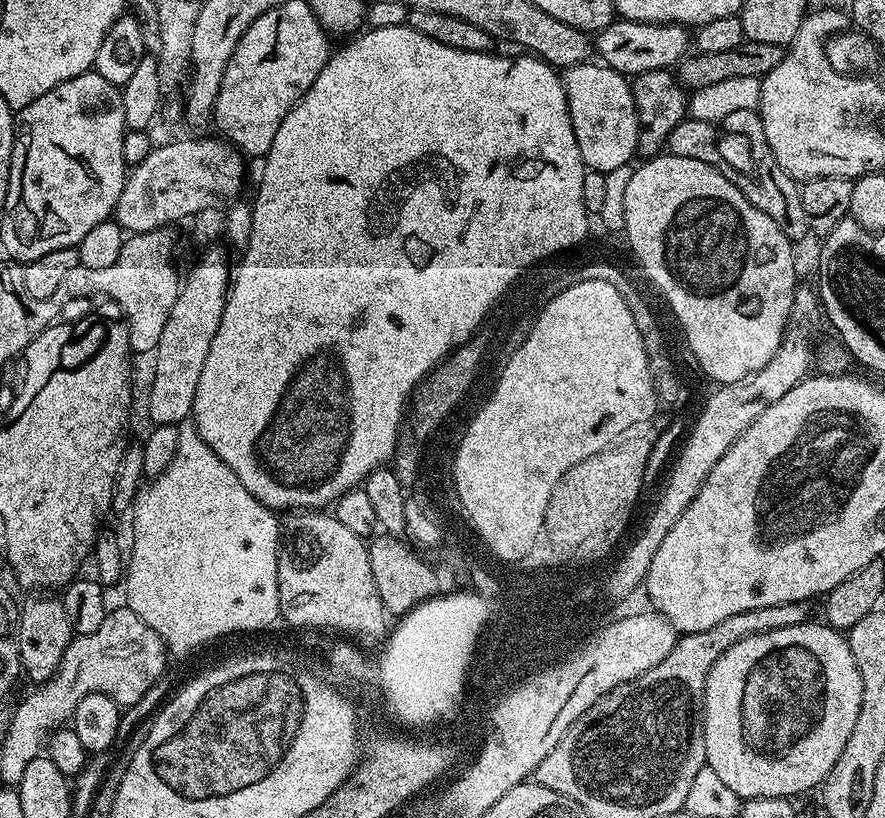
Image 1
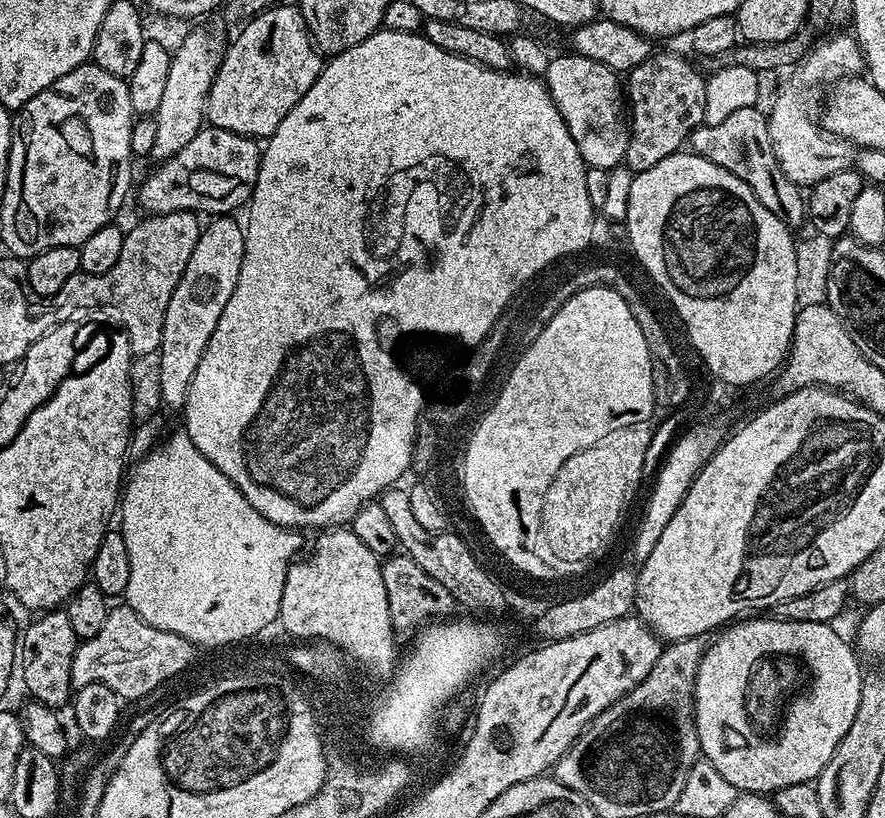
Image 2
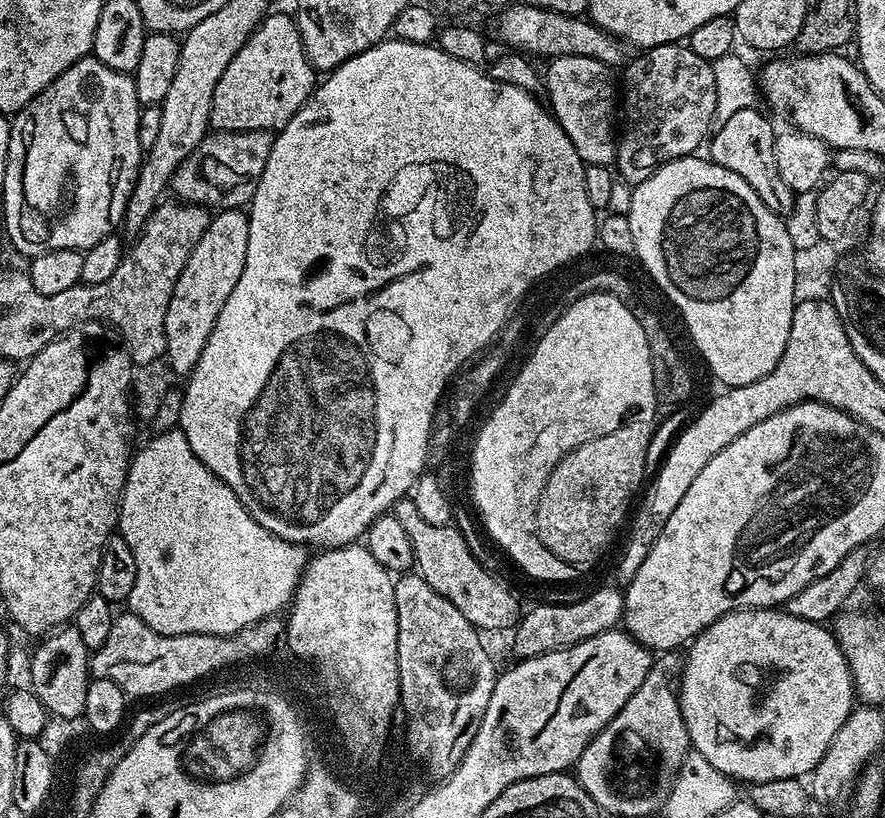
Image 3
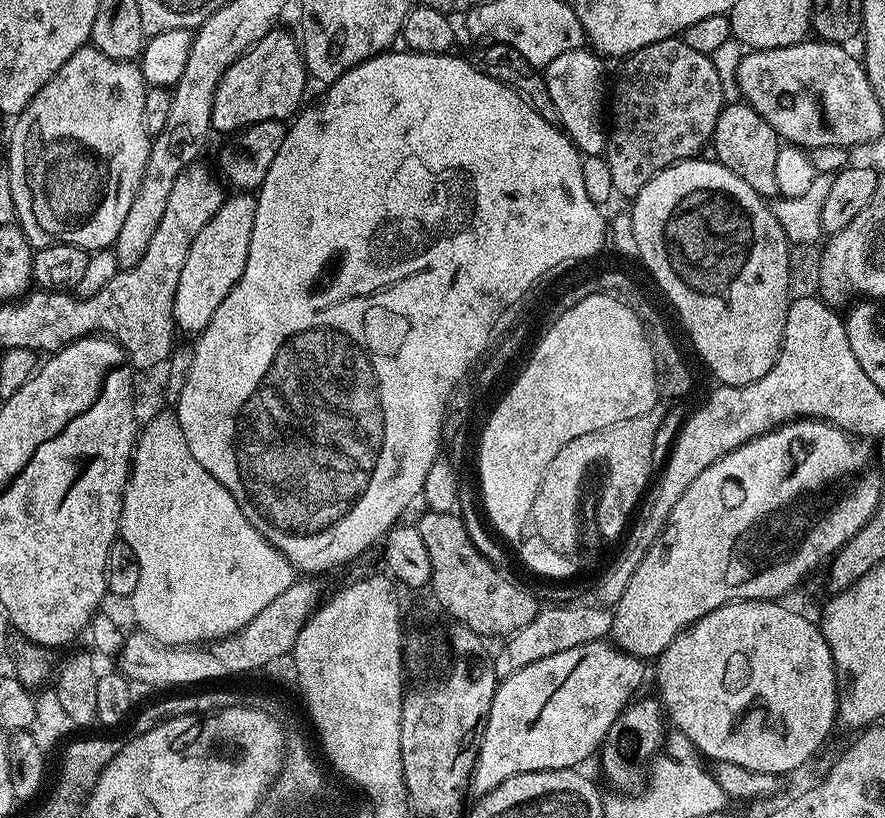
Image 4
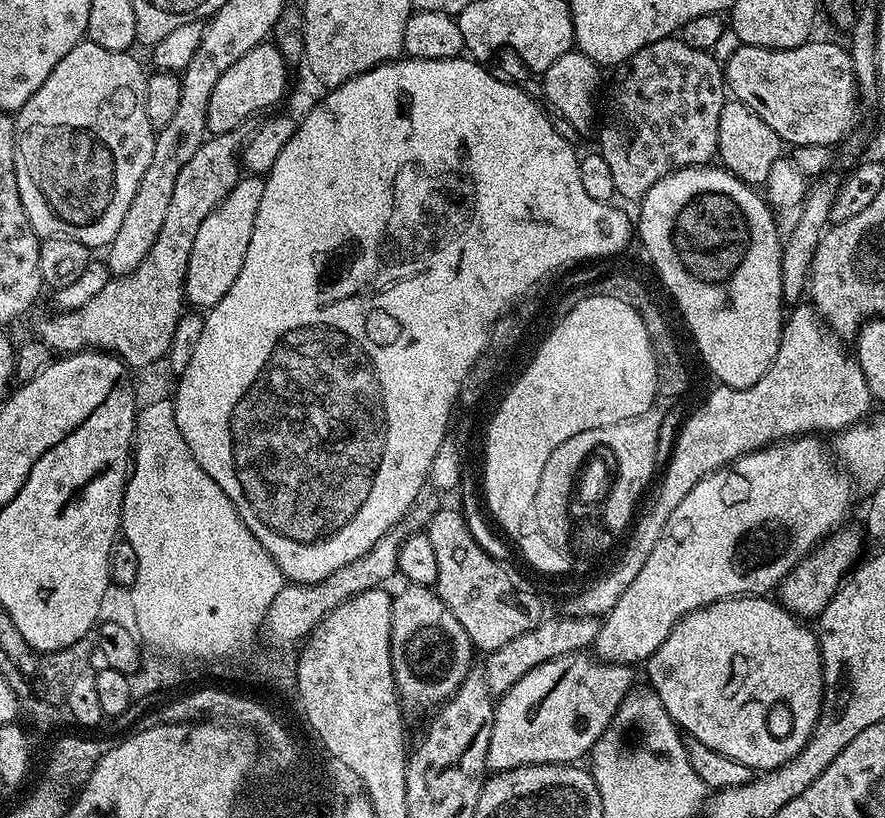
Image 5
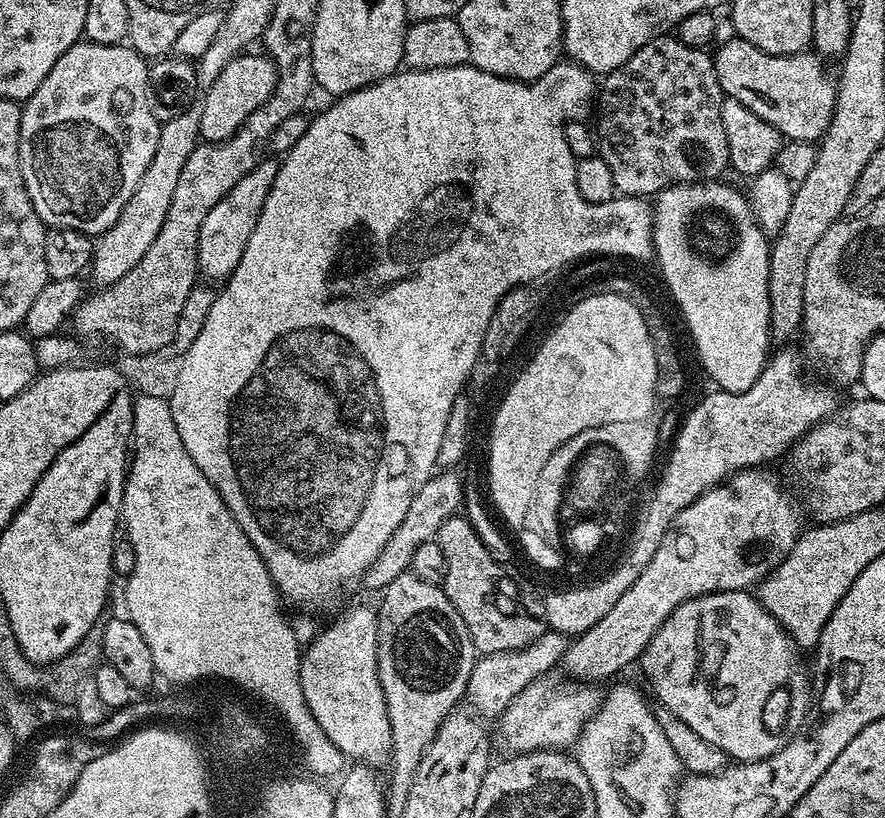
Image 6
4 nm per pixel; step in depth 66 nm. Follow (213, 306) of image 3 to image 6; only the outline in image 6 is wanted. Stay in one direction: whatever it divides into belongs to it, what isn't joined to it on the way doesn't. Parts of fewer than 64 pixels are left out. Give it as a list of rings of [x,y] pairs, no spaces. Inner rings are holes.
[[[268,159],[259,160],[254,170],[250,170],[250,174],[246,174],[246,178],[242,178],[242,182],[238,182],[238,186],[234,186],[234,190],[230,190],[230,194],[226,194],[226,198],[222,198],[222,202],[218,202],[214,210],[210,210],[210,214],[206,214],[206,222],[202,222],[196,247],[198,272],[203,279],[205,276],[208,280],[223,282],[238,266],[242,258],[242,250],[246,250],[246,242],[250,242],[250,234],[254,226],[258,226],[258,218],[262,214],[266,194],[270,194],[270,186],[274,186],[274,178],[280,169],[275,159],[273,161]]]

